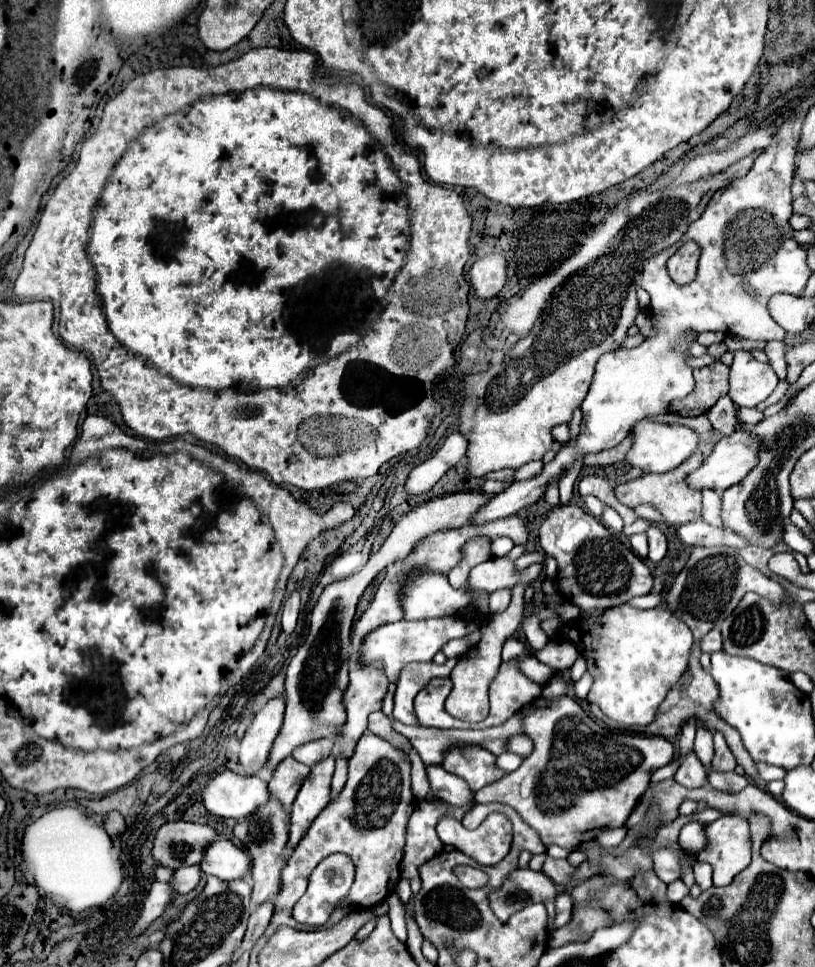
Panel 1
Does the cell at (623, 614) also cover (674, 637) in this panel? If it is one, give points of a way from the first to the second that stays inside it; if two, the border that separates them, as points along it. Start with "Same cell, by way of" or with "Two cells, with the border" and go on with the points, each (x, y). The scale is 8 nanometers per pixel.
Same cell, by way of (649, 627)

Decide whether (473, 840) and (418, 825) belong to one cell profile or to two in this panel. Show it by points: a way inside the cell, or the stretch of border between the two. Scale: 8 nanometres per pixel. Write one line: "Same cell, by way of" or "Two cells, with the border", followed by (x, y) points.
Two cells, with the border (443, 846), (436, 831), (436, 825), (439, 823), (439, 820), (447, 814), (452, 814), (461, 820)

